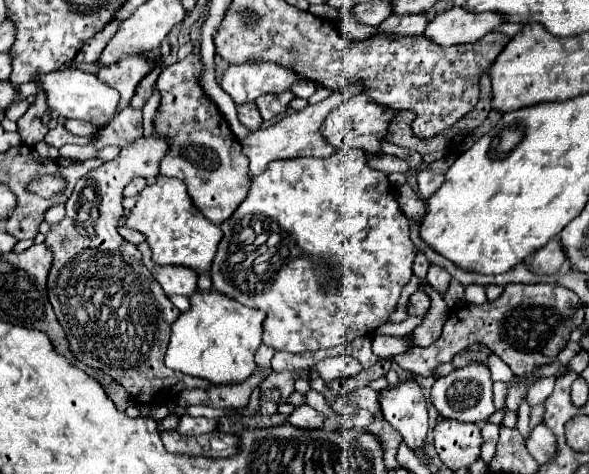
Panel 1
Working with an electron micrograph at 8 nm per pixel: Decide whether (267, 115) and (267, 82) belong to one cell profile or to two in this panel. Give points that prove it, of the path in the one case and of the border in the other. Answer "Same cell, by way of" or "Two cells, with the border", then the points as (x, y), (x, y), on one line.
Two cells, with the border (255, 102), (255, 100), (258, 97), (261, 97), (262, 95), (282, 94), (285, 91), (290, 91)

